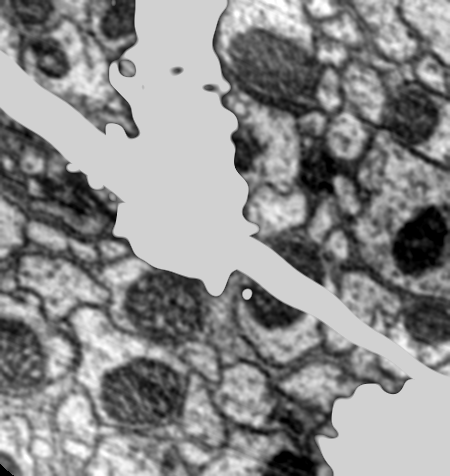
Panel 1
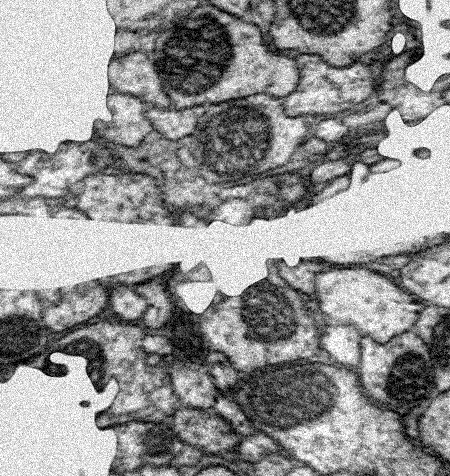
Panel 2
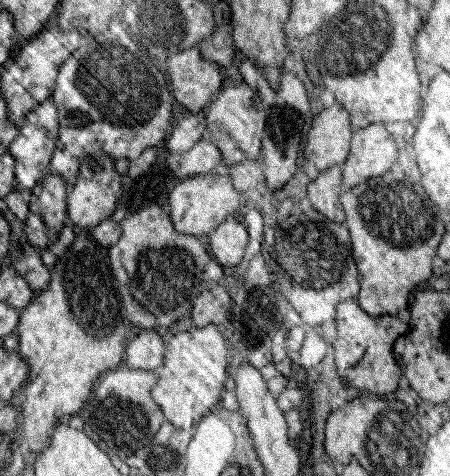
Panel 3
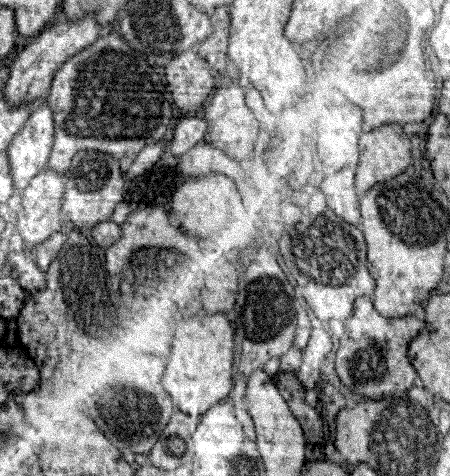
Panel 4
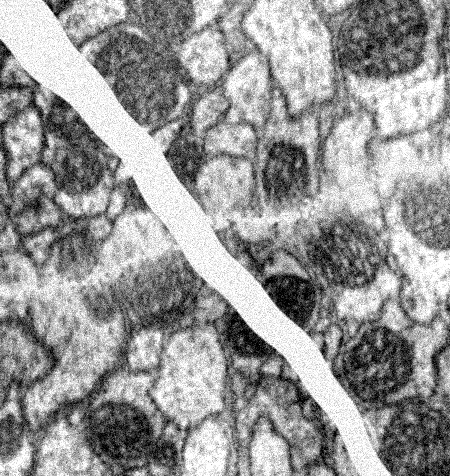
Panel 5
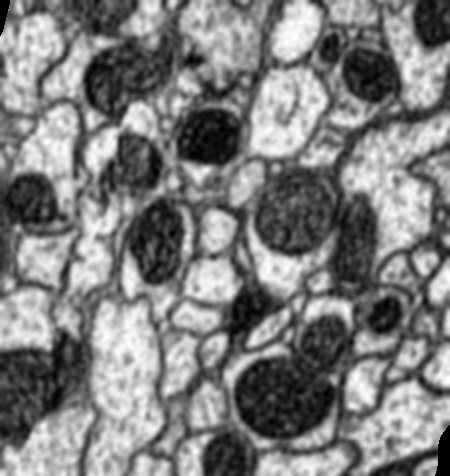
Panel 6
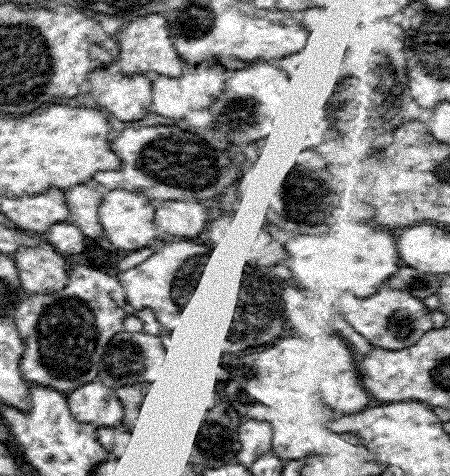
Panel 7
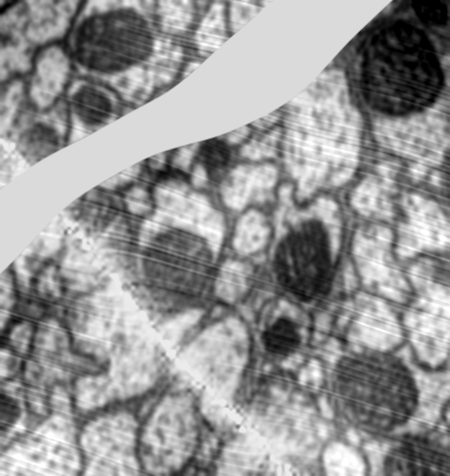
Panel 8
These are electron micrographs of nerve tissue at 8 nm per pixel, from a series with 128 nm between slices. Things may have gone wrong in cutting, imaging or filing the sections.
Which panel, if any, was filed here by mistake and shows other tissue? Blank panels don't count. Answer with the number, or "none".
none

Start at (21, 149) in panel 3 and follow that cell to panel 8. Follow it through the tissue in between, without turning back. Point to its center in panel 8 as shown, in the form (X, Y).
(52, 73)

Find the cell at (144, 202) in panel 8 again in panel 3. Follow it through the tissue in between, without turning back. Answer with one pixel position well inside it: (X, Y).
(106, 234)

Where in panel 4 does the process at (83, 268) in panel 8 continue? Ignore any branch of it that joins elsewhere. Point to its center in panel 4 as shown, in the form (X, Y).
(45, 254)

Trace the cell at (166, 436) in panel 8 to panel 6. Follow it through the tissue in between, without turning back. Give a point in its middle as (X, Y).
(363, 80)

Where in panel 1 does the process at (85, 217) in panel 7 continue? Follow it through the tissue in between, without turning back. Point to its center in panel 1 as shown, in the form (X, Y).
(324, 217)

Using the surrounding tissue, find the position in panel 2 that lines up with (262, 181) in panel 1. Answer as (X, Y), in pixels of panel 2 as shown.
(233, 303)

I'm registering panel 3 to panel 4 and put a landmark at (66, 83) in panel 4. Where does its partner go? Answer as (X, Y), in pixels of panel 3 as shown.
(72, 75)

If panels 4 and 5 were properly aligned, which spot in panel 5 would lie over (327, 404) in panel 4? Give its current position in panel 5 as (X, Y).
(319, 418)

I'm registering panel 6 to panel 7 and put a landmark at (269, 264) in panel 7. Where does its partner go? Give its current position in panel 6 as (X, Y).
(260, 182)

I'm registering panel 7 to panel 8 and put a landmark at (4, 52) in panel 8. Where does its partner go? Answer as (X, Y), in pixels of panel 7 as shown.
(67, 443)

